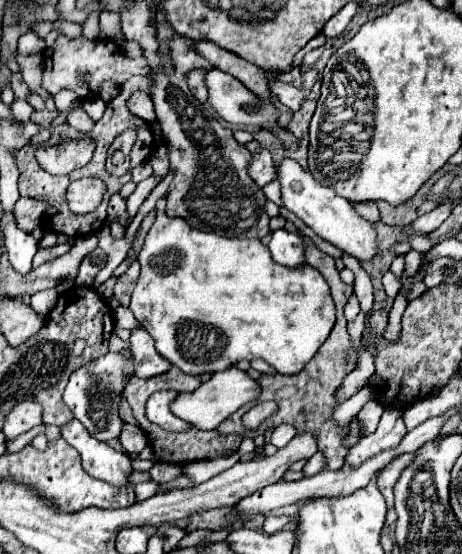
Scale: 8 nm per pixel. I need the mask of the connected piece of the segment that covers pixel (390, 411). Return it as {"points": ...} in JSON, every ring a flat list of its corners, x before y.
{"points":[[386,407,384,415,378,423,378,429,370,435,364,435,346,455,346,465,358,467,360,463,364,463,368,457,390,449,394,445,400,443,400,439,404,437,406,427,402,421,402,413,396,411,394,407]]}

